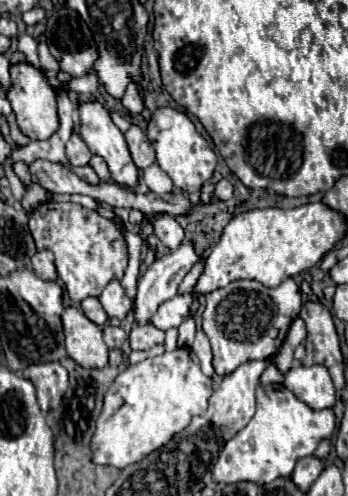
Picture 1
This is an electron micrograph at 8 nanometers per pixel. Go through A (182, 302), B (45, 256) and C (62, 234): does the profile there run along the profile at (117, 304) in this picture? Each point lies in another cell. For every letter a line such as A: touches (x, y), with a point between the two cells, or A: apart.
A: apart
B: apart
C: touches (107, 284)

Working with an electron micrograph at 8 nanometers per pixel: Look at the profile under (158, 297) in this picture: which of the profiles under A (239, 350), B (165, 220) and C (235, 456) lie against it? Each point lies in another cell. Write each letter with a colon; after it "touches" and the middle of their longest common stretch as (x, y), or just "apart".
A: apart
B: touches (176, 247)
C: apart

